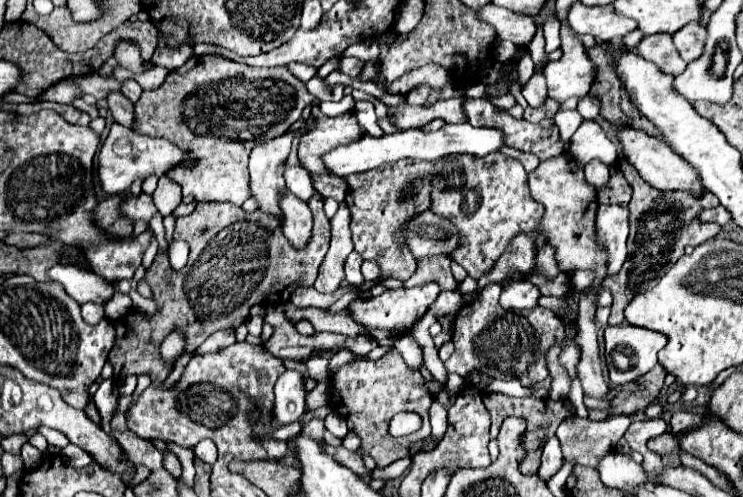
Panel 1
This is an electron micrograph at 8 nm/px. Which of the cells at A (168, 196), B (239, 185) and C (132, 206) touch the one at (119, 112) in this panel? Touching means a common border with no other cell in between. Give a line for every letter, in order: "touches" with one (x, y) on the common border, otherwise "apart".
A: apart
B: touches (135, 115)
C: apart

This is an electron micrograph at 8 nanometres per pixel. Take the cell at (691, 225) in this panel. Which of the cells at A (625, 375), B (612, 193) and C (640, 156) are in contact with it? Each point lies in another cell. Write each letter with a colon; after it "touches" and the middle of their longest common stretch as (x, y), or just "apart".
A: touches (615, 324)
B: touches (627, 181)
C: touches (656, 187)

